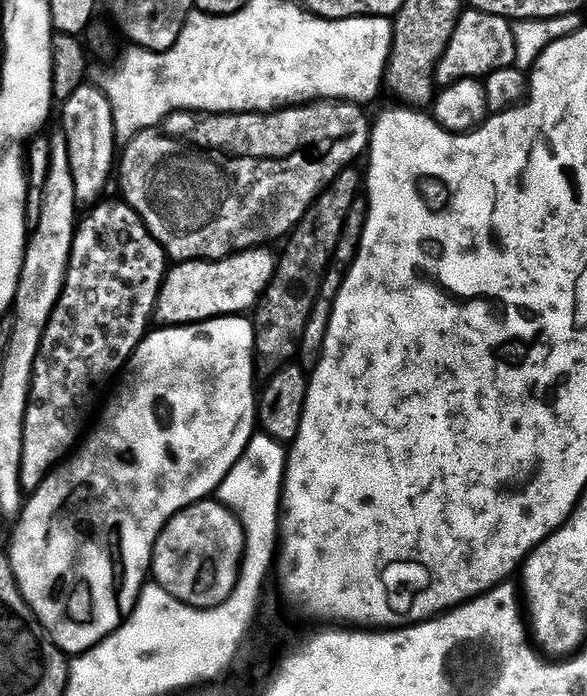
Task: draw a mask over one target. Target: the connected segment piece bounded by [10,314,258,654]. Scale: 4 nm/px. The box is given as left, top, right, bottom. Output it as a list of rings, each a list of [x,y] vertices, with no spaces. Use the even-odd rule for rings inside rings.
[[[247,315],[219,316],[213,320],[204,320],[201,324],[160,326],[157,329],[157,332],[149,331],[140,341],[140,345],[132,352],[132,357],[128,359],[128,363],[119,377],[120,385],[117,386],[116,393],[109,398],[108,405],[104,408],[104,417],[97,422],[96,429],[92,433],[89,431],[83,437],[79,447],[63,463],[49,472],[48,477],[36,487],[35,492],[27,497],[26,503],[20,509],[18,519],[15,521],[17,524],[16,529],[12,532],[12,552],[10,551],[12,575],[21,589],[40,588],[40,600],[44,605],[38,608],[38,612],[42,617],[43,627],[51,633],[52,643],[65,654],[89,652],[95,644],[101,644],[109,634],[120,627],[122,623],[120,588],[126,587],[128,580],[136,580],[139,576],[147,577],[149,575],[152,566],[152,551],[156,545],[156,539],[160,537],[161,530],[170,522],[170,518],[174,518],[184,508],[197,504],[199,500],[209,499],[219,489],[226,474],[230,474],[230,470],[236,465],[238,458],[242,458],[246,446],[252,441],[258,428],[256,325]]]

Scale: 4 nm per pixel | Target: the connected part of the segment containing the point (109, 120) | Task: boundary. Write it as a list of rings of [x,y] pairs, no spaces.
[[[85,82],[80,85],[70,98],[62,101],[64,108],[60,116],[64,119],[62,135],[68,144],[68,157],[70,158],[70,170],[74,178],[74,194],[77,205],[92,206],[101,199],[104,187],[108,179],[113,179],[114,165],[118,160],[118,141],[116,127],[114,126],[114,114],[108,101],[107,91],[91,88],[91,83]]]

